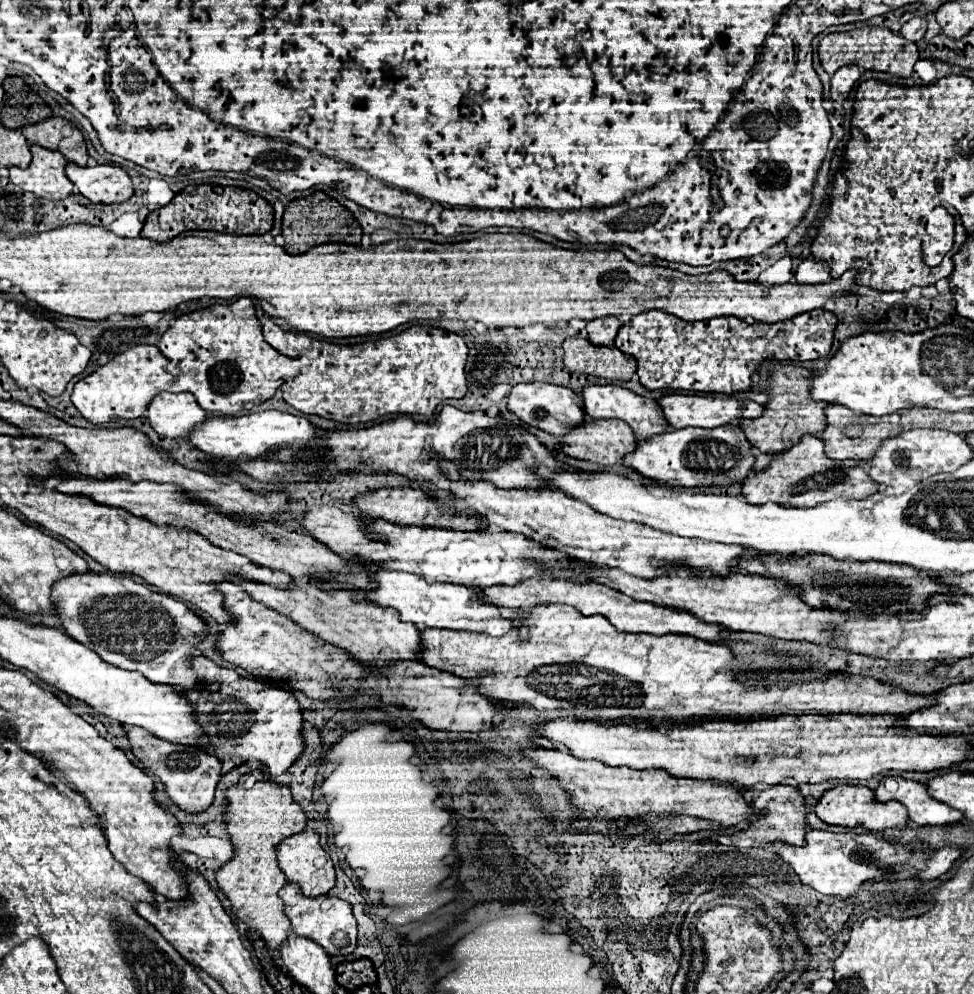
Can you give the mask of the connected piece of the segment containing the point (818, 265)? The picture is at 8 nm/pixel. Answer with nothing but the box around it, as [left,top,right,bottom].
[796,260,830,284]

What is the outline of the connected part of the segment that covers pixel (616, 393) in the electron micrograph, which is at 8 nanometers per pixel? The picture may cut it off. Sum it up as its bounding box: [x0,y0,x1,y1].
[582,384,668,438]

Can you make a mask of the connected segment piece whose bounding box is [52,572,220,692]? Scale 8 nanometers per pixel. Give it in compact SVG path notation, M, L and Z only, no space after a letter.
M84 572L58 580L52 600L66 634L92 648L104 662L124 670L138 670L156 684L180 686L184 690L220 690L218 682L206 684L192 672L194 650L208 630L204 620L178 598L156 592L148 584L132 584L128 590L128 576L116 578Z

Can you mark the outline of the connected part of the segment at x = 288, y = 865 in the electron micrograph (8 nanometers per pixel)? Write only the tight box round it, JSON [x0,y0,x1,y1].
[278,828,336,896]

